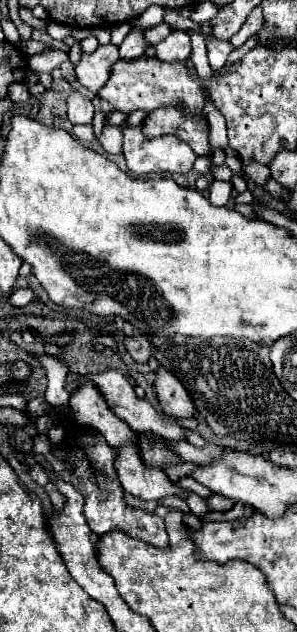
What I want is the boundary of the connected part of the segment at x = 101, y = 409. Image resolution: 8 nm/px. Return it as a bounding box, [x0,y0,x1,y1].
[67,373,209,517]

